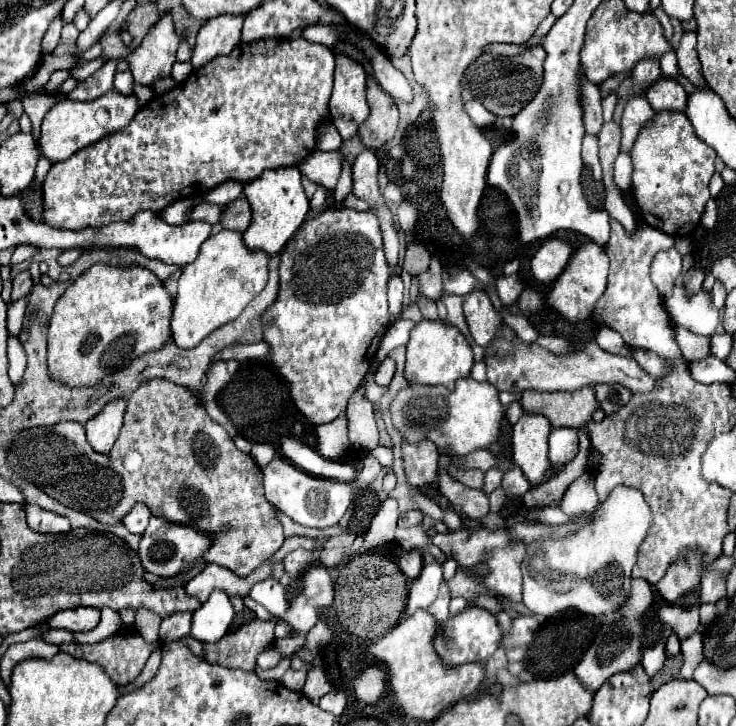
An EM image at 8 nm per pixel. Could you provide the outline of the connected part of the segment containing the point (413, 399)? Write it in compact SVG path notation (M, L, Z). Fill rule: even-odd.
M459 379L449 397L447 389L441 385L411 385L393 399L391 419L395 429L401 431L403 437L411 443L427 437L437 445L439 451L449 451L453 455L469 455L501 439L503 405L499 401L499 391L491 387L491 383Z

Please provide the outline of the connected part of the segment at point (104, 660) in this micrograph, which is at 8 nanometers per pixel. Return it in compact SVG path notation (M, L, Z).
M135 631L119 633L105 641L93 643L93 645L63 643L59 647L63 653L69 653L69 655L85 659L89 663L101 665L103 671L111 677L111 681L117 687L123 687L123 685L129 685L135 681L135 677L145 667L149 655L151 655L151 649L153 649Z

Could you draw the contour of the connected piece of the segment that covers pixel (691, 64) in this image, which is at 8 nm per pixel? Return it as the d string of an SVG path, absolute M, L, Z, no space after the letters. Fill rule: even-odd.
M683 33L683 39L679 43L679 47L675 49L677 59L679 59L679 67L681 73L695 85L695 87L709 87L707 81L703 79L703 71L701 71L701 61L697 55L697 39L695 33ZM693 35L693 37L687 37Z

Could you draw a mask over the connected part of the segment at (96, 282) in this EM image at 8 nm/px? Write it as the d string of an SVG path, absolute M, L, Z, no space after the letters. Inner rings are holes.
M103 263L89 267L75 279L75 283L69 285L69 289L59 297L53 309L53 317L49 323L49 351L47 351L51 375L55 375L55 379L71 387L91 385L103 379L103 375L117 371L119 367L125 367L133 359L163 349L171 339L169 329L171 311L173 311L173 299L165 283L149 269L141 265L115 267Z

